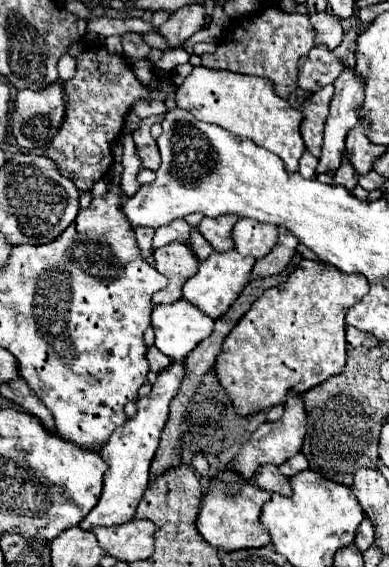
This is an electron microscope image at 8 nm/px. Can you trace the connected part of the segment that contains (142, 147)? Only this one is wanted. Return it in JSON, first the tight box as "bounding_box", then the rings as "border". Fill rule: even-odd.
{"bounding_box":[134,117,160,171],"border":[[[148,117],[146,121],[142,121],[140,129],[134,131],[134,143],[136,143],[136,151],[138,151],[138,157],[142,161],[142,167],[144,169],[152,169],[156,171],[158,165],[160,165],[160,153],[156,149],[156,141],[152,139],[150,135],[150,127],[156,123],[154,117]]]}

